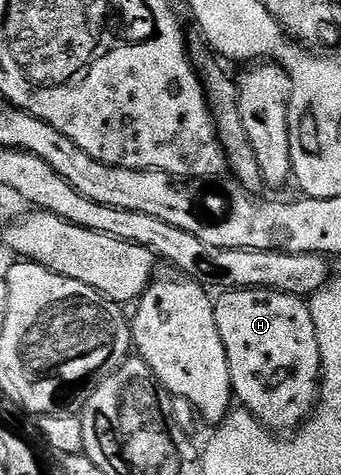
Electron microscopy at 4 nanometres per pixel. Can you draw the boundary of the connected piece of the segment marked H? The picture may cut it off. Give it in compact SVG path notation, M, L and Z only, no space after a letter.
M264 287L228 289L221 295L224 296L215 300L216 320L230 361L230 381L235 398L244 402L241 403L243 410L255 415L269 429L284 433L287 427L299 428L318 402L321 377L318 333L314 329L314 317L310 317L307 302L299 295L268 291Z

